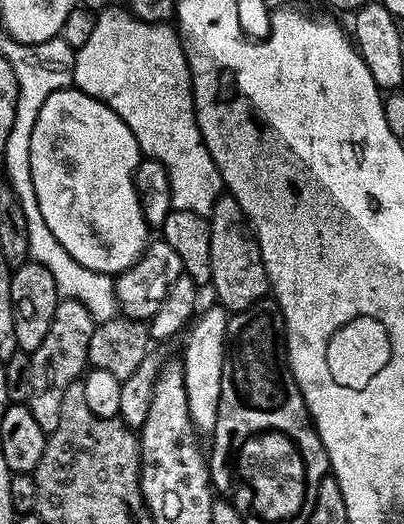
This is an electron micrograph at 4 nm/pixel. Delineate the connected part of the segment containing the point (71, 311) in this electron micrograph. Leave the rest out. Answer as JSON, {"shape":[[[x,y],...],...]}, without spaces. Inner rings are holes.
{"shape":[[[61,299],[56,303],[54,319],[50,323],[50,331],[46,331],[46,339],[42,339],[39,347],[31,353],[30,395],[26,404],[30,415],[34,415],[38,427],[42,427],[44,433],[58,431],[58,418],[62,416],[62,395],[66,395],[66,387],[81,380],[82,374],[89,368],[90,335],[96,326],[97,322],[92,320],[90,311],[86,311],[82,303]]]}

